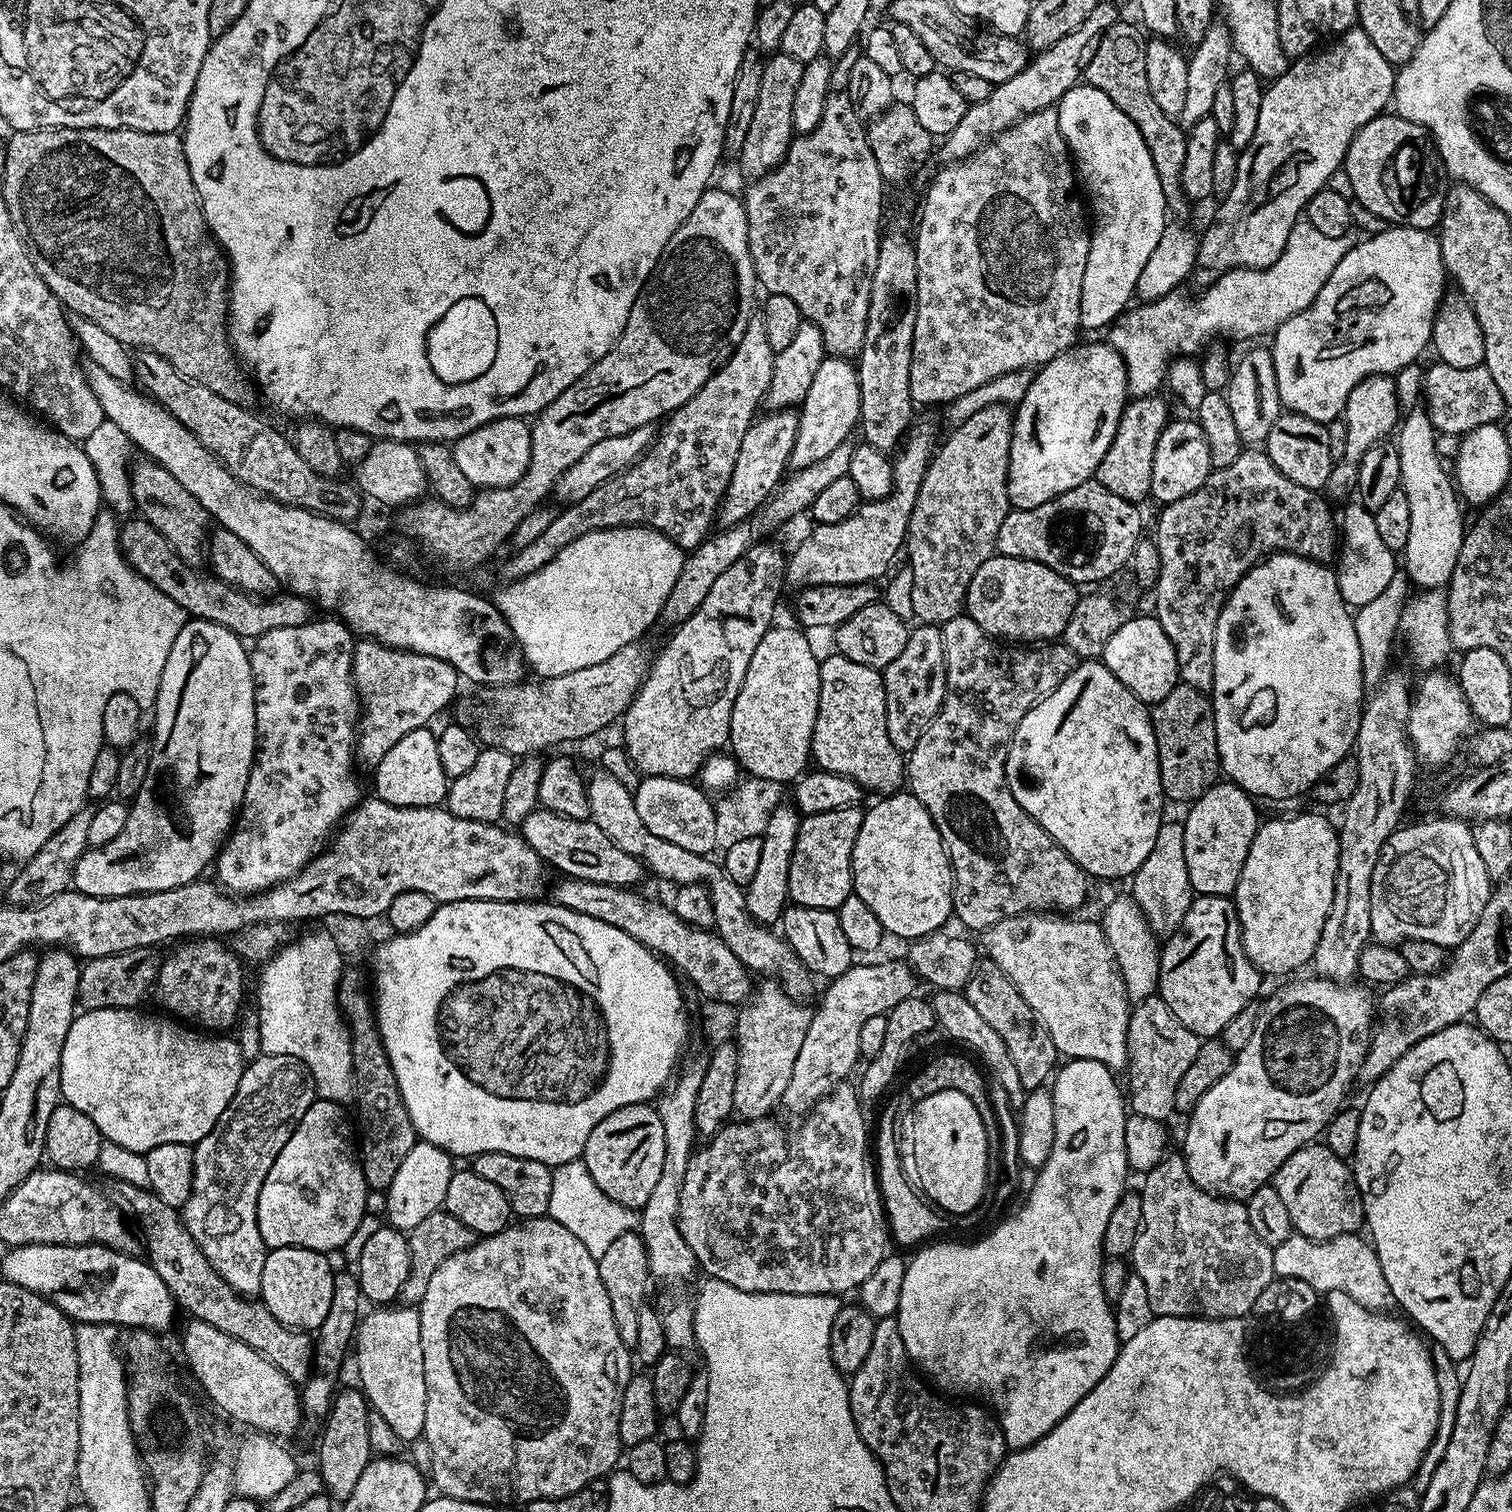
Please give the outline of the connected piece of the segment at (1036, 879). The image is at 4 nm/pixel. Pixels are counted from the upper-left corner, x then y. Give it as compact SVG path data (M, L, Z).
M966 614L950 618L950 622L942 625L942 631L944 633L944 649L946 650L946 694L939 714L932 719L931 726L925 730L922 738L918 738L918 746L914 746L914 750L907 753L906 784L912 795L916 796L918 802L922 802L922 806L926 806L926 810L932 815L932 820L936 823L936 828L944 840L948 858L952 861L954 873L952 911L955 919L960 919L968 928L983 930L1003 920L1019 918L1025 914L1036 914L1041 910L1061 908L1064 911L1061 913L1075 913L1072 911L1082 907L1084 899L1088 896L1090 877L1087 872L1082 870L1082 866L1078 866L1078 862L1074 862L1070 858L1070 854L1066 854L1066 850L1062 850L1057 844L1052 843L1046 830L1042 830L1042 826L1038 826L1038 822L1034 822L1034 818L1030 818L1026 814L1026 810L1022 810L1022 806L1018 806L1006 778L1006 758L1014 734L1018 730L1018 722L1022 722L1022 718L1026 718L1026 714L1043 696L1049 696L1071 674L1078 663L1077 657L1073 656L1072 651L1063 642L1040 642L1035 646L1013 646L1011 643L1001 642L999 639L987 636L982 630L982 626L978 626L978 622L974 622Z

